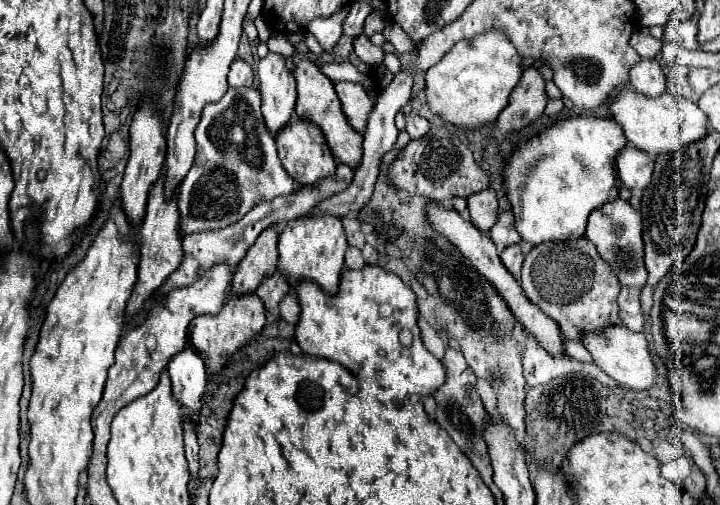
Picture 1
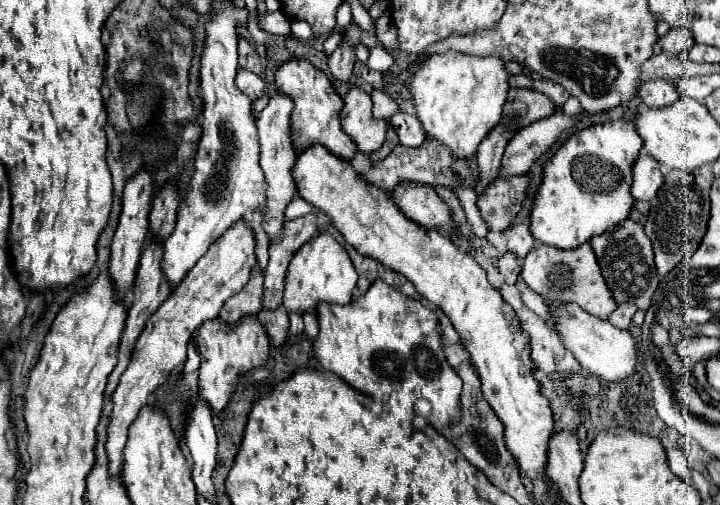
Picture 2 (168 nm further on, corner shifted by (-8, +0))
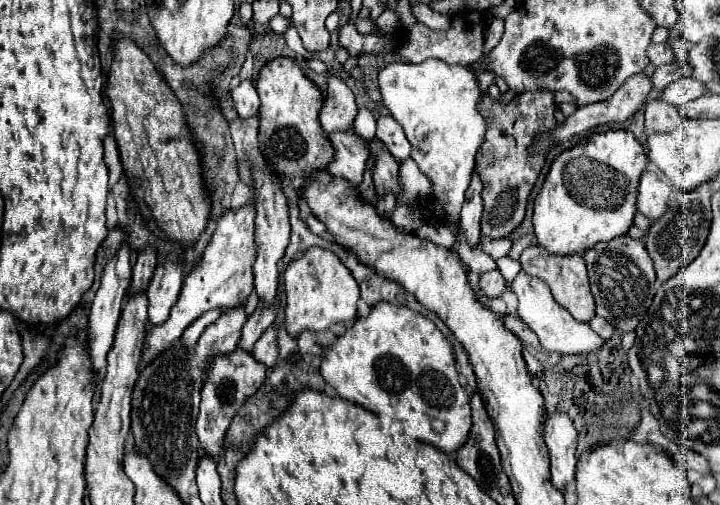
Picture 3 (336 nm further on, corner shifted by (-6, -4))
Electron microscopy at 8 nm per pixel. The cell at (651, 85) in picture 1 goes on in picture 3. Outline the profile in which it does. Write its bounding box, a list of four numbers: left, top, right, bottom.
[644,99,682,135]

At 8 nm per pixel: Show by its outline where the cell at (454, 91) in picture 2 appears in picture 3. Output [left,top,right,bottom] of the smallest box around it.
[378,61,486,229]

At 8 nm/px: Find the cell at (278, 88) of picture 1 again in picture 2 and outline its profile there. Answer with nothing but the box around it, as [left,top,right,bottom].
[258,93,296,241]

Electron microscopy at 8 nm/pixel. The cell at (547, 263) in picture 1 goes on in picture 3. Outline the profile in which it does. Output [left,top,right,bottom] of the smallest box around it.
[520,245,594,323]

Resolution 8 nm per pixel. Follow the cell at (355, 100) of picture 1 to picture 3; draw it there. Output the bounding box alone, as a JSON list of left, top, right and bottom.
[326,129,368,187]

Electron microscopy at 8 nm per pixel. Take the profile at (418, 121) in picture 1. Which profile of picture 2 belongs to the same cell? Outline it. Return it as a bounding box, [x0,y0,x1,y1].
[392,113,426,147]

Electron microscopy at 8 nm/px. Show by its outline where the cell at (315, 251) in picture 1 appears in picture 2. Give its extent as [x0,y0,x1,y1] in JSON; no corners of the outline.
[282,233,358,313]

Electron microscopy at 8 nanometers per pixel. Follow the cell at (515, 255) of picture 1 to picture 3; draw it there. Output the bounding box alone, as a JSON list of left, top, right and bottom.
[480,271,506,297]

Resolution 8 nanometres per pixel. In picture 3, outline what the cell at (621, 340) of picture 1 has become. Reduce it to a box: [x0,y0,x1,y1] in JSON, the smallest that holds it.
[508,271,604,355]

